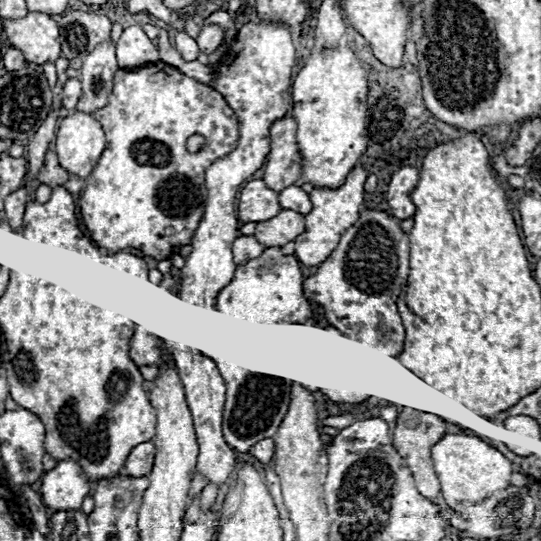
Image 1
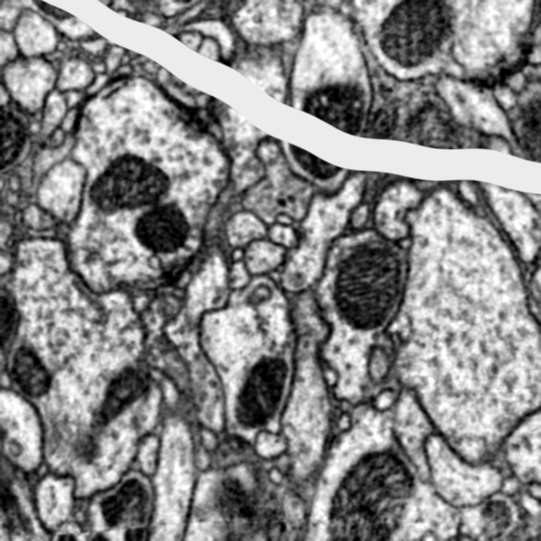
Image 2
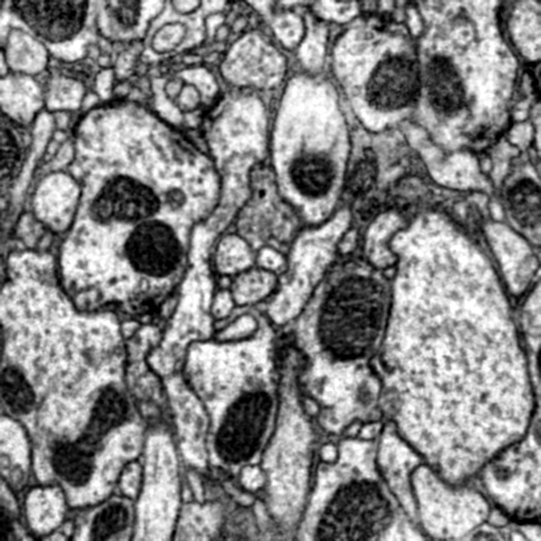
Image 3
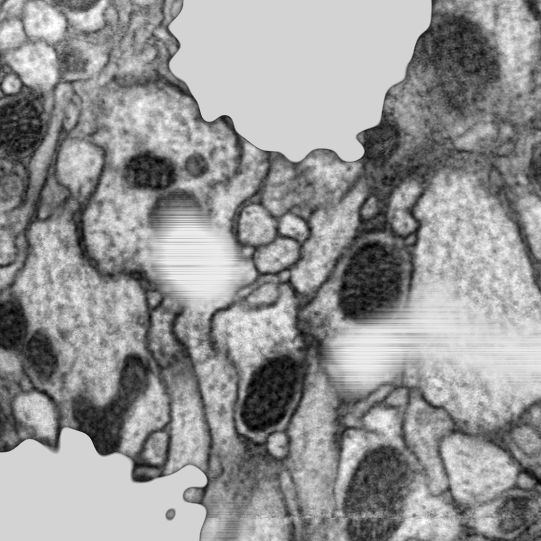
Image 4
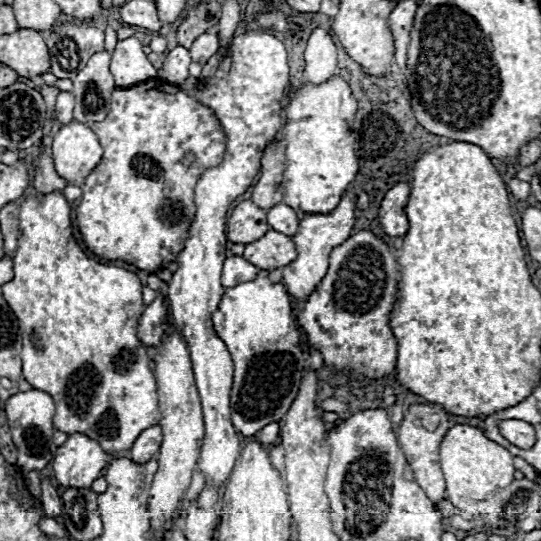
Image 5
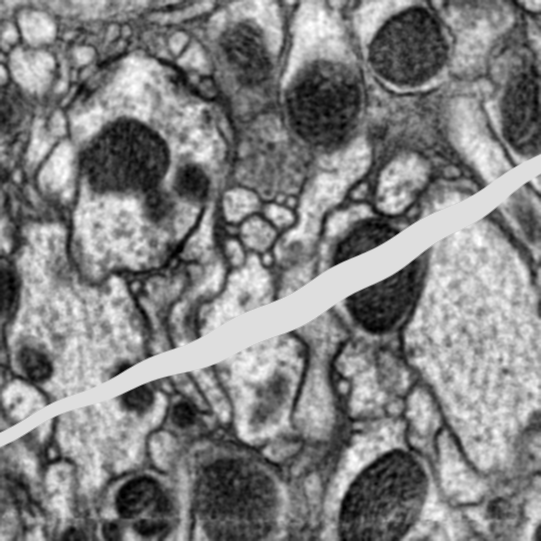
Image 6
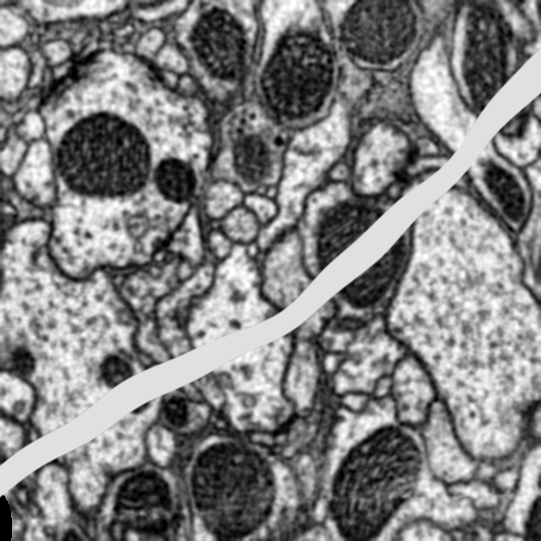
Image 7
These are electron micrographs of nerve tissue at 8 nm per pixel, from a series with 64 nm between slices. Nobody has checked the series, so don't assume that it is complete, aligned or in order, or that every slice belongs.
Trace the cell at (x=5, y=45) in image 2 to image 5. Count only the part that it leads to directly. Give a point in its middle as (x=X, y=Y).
(x=5, y=23)

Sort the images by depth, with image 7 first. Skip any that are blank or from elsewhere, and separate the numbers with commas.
7, 6, 2, 3, 4, 1, 5

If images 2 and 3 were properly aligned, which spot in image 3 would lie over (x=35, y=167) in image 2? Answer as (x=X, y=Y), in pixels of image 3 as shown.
(x=27, y=182)

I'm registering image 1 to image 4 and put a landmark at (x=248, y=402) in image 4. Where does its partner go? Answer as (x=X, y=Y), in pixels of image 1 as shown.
(x=234, y=412)

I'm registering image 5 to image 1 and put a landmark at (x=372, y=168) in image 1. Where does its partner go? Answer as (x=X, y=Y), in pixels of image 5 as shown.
(x=364, y=185)

